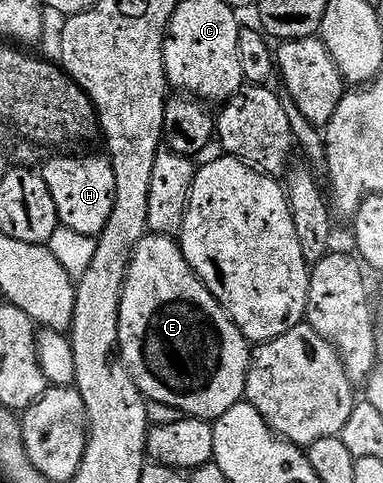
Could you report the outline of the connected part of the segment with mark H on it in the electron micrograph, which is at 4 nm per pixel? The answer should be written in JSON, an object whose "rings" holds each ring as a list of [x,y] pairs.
{"rings":[[[62,155],[59,159],[50,159],[40,174],[47,183],[48,191],[55,202],[58,221],[61,226],[72,229],[72,233],[99,236],[108,225],[108,217],[112,215],[116,201],[116,173],[112,169],[109,158],[102,160],[93,167],[82,159],[73,159],[70,155]]]}

